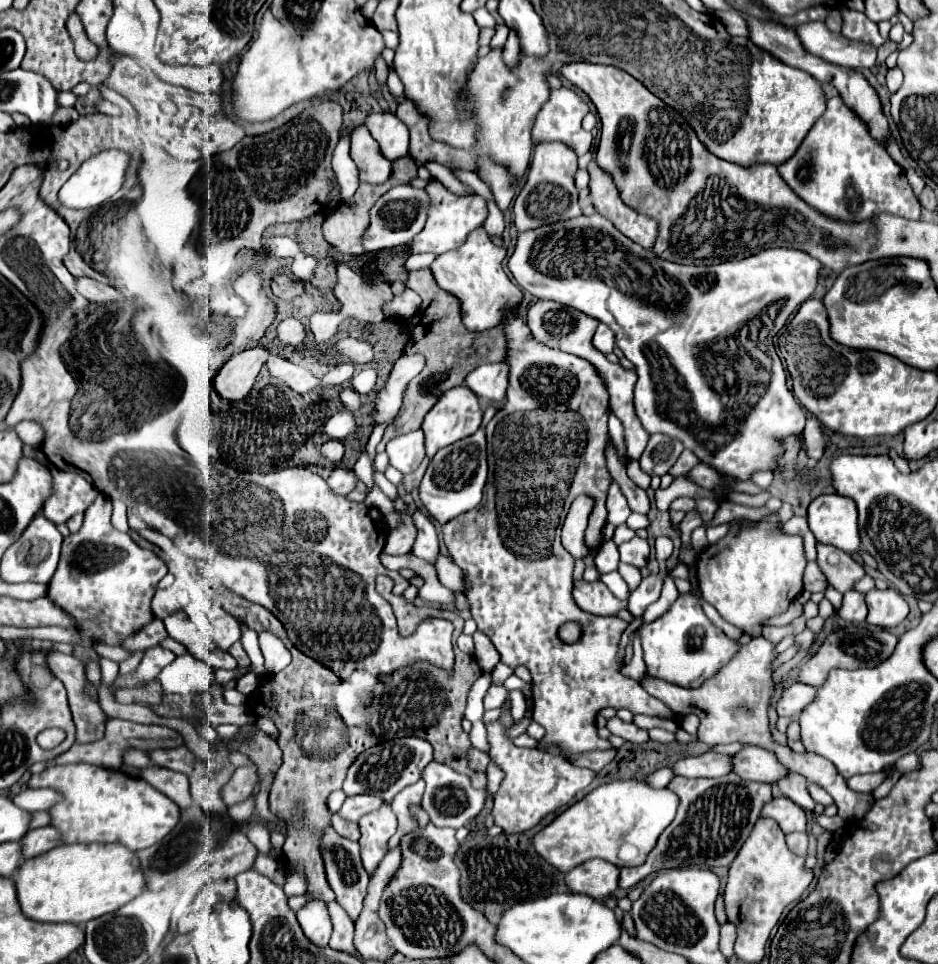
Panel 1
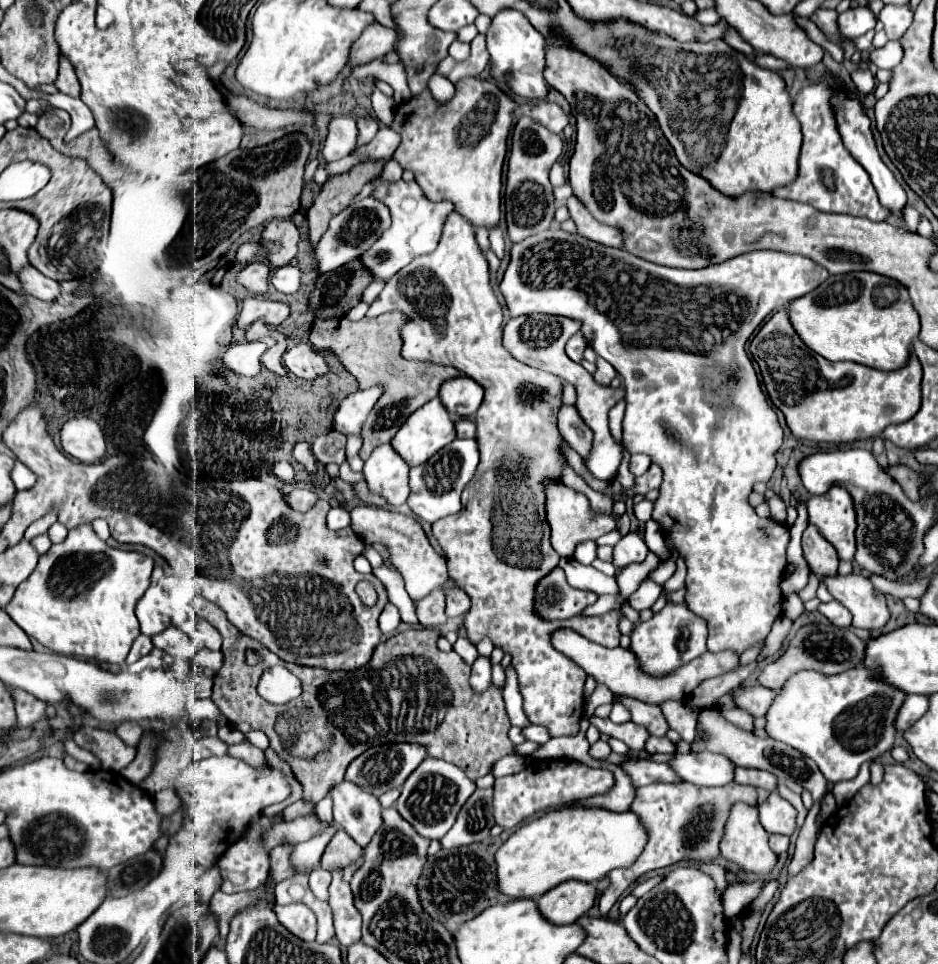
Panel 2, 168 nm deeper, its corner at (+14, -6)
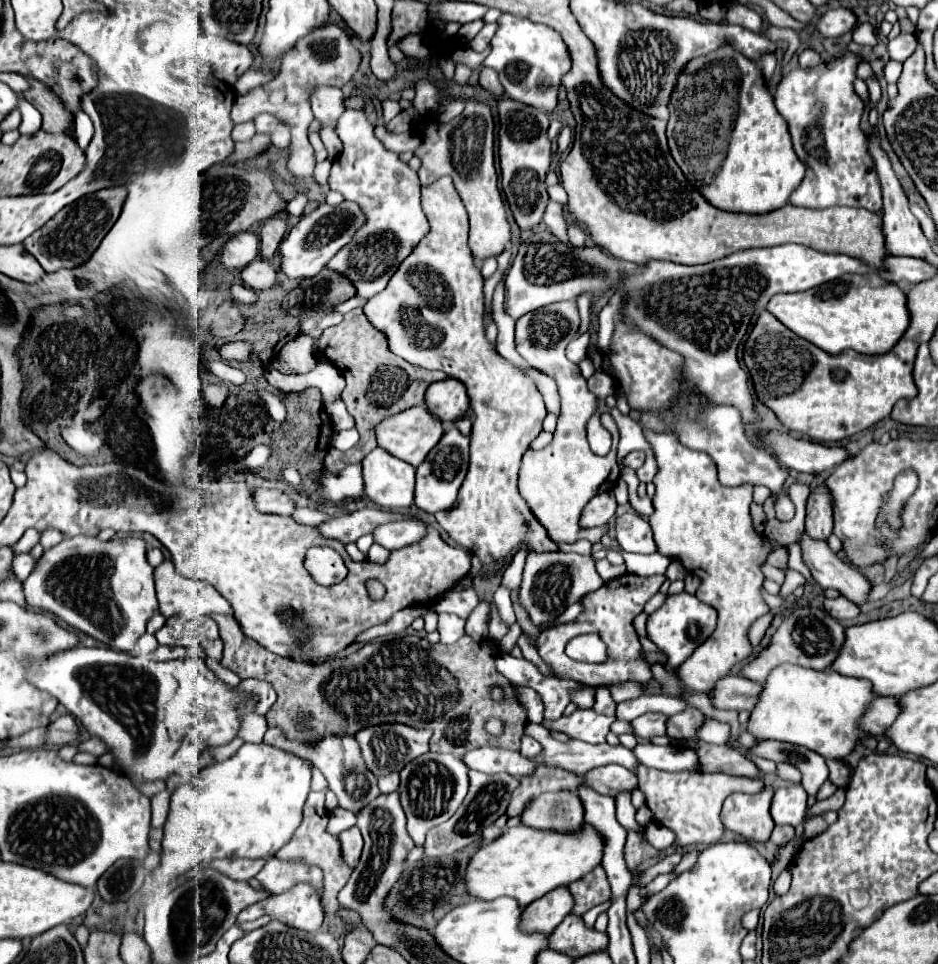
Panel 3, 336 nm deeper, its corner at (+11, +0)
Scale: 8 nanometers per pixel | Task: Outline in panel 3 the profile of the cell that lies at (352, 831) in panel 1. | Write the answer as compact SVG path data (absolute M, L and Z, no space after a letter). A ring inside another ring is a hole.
M351 827L339 835L339 841L341 841L341 859L345 865L353 869L359 863L361 849L363 849L361 831L357 827Z

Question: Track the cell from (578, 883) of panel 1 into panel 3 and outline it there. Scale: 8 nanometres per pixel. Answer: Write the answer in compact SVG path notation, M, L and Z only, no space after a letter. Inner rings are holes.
M557 887L525 909L525 931L551 933L573 909L573 895L569 887Z

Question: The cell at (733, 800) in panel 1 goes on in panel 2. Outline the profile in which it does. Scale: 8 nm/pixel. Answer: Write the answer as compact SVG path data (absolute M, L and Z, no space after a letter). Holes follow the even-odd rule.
M730 781L722 787L696 787L690 783L662 783L636 789L636 797L630 805L634 815L642 821L648 833L648 843L640 857L628 869L610 871L610 887L600 897L600 913L608 915L620 895L644 873L674 865L678 861L714 861L720 855L718 843L724 833L730 807L738 801L756 805L758 791L752 785L740 785Z

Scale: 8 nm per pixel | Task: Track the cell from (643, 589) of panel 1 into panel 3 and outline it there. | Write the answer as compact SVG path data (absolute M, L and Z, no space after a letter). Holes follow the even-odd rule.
M625 513L617 517L617 541L623 551L629 553L655 553L657 543L653 541L653 531L649 523L635 515L635 513Z

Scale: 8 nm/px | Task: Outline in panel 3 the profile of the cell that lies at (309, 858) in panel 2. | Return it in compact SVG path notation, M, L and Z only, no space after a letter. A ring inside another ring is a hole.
M335 807L335 809L331 811L331 819L329 819L329 825L327 825L327 833L339 835L341 831L353 827L355 821L357 821L357 817L355 817L353 813L349 813L349 811L341 809L341 807Z

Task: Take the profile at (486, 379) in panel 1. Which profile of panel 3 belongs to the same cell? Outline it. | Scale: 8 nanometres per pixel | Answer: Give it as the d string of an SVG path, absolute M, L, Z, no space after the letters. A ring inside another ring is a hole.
M447 377L443 381L431 383L425 403L433 415L437 415L443 421L457 421L465 417L469 409L469 395L467 387L453 377Z

